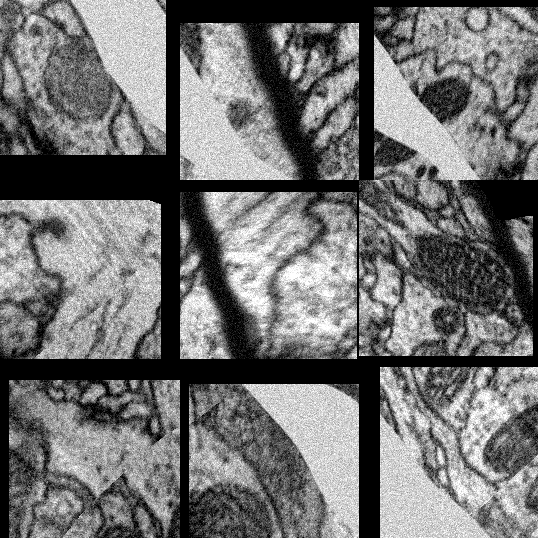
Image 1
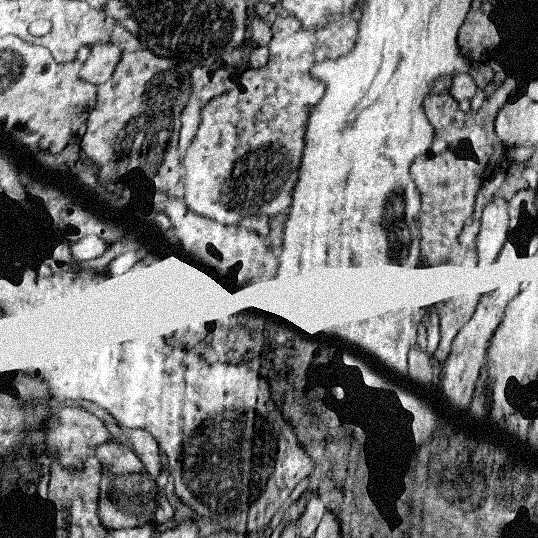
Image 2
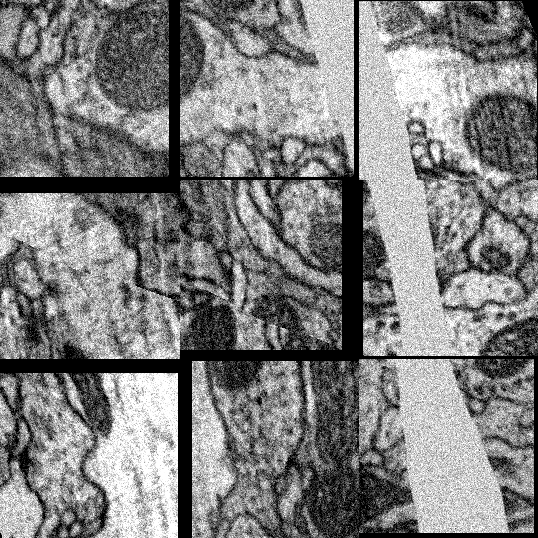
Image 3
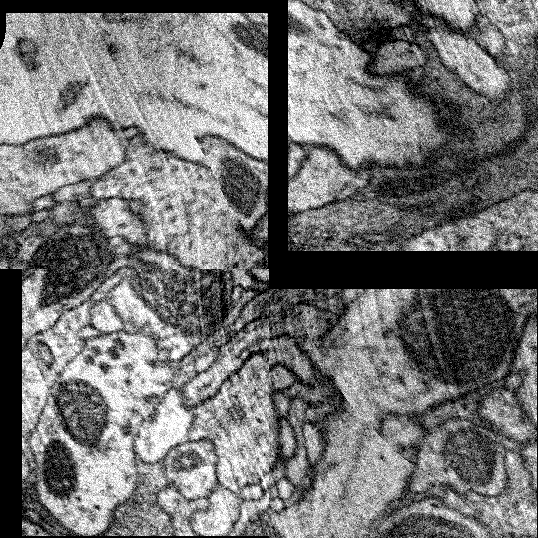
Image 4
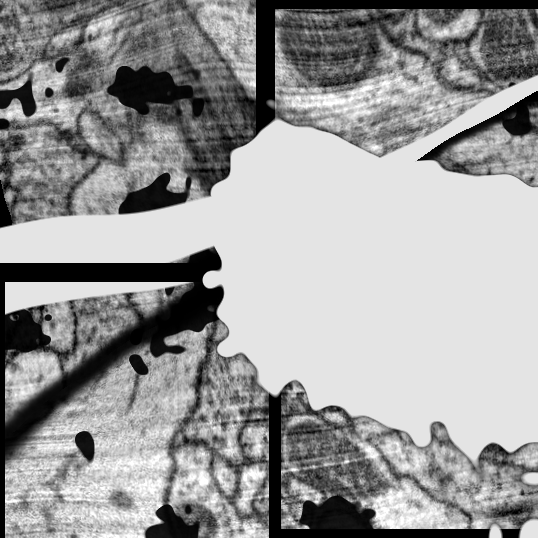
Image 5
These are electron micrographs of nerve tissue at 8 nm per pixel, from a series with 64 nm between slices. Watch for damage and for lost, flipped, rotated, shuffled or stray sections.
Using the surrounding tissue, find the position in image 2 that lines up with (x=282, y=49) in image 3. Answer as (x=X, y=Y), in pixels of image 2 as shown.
(x=107, y=421)

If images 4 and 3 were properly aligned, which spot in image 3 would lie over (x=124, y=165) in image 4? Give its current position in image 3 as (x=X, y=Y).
(x=252, y=510)

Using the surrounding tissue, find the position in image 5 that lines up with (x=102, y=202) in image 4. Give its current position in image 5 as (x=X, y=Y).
(x=244, y=455)

